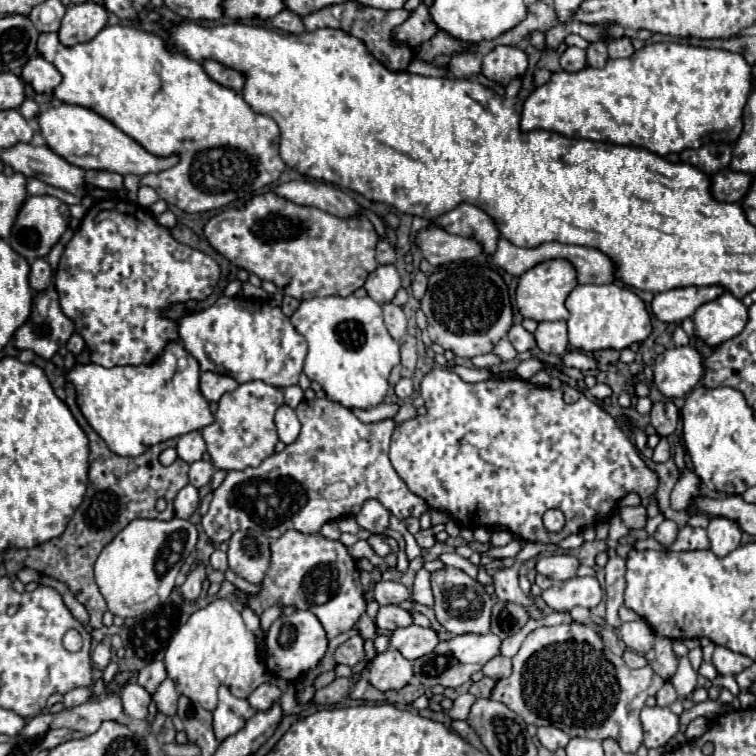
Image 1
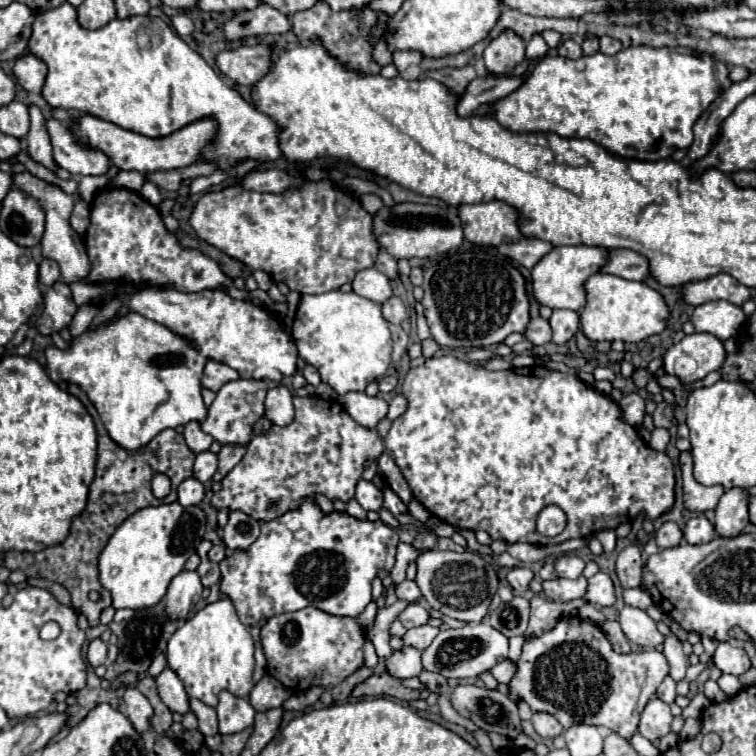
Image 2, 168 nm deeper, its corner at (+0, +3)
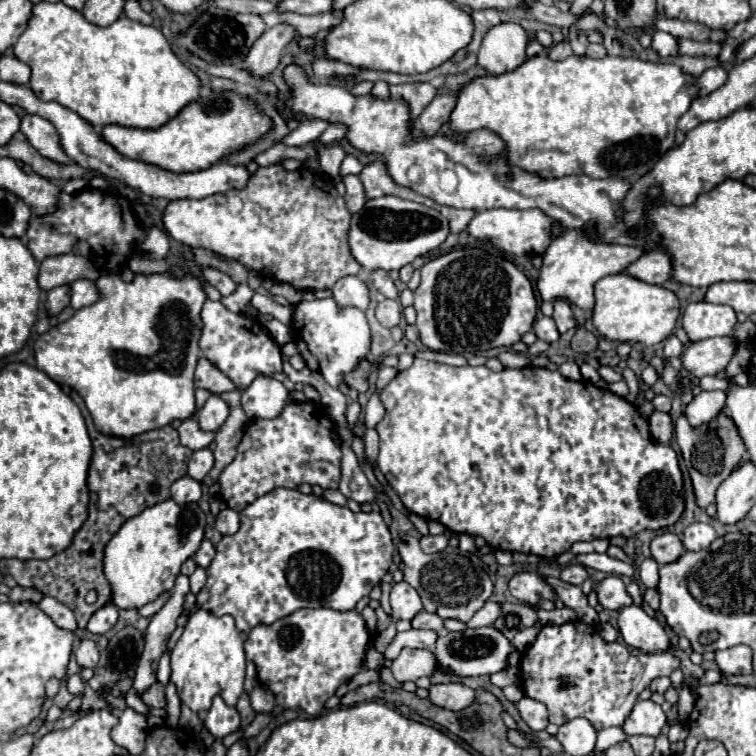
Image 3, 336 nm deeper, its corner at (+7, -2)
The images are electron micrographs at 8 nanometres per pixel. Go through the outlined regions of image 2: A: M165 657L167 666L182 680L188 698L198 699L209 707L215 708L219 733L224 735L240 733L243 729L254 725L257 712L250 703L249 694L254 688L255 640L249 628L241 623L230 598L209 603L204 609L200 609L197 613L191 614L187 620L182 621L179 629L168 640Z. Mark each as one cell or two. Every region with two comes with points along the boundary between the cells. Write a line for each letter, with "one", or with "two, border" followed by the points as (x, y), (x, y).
A: two, border (248, 698), (235, 696), (224, 689), (218, 695), (215, 708)

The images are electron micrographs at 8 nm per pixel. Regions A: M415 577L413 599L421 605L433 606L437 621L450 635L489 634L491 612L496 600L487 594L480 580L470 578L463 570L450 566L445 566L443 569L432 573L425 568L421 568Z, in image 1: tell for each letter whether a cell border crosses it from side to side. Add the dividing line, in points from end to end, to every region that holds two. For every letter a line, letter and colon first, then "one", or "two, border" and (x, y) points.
A: two, border (431, 573), (430, 589), (433, 605)

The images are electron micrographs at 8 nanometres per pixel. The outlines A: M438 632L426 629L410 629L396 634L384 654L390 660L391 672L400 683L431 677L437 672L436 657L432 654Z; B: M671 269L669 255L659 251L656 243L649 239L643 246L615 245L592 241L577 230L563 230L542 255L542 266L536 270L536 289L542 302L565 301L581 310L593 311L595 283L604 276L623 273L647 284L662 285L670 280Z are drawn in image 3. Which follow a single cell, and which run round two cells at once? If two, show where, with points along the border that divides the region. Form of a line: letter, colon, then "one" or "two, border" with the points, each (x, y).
A: two, border (431, 651), (428, 648), (405, 647), (391, 660)
B: two, border (656, 249), (650, 248), (643, 251), (622, 272)

